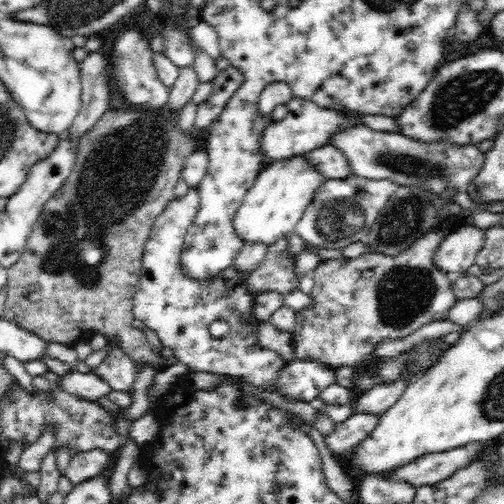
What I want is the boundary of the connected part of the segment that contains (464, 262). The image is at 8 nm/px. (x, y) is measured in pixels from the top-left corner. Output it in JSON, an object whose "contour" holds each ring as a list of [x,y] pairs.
{"contour":[[[464,226],[442,242],[436,252],[436,265],[448,272],[466,273],[475,256],[486,244],[486,229]]]}

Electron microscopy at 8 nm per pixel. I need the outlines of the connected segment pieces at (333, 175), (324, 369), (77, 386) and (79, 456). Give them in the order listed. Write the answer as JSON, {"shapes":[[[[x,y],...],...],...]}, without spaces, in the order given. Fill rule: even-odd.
{"shapes":[[[[324,145],[308,152],[310,161],[329,179],[344,179],[354,175],[348,155],[336,145]]],[[[314,359],[287,362],[276,378],[279,393],[290,400],[310,402],[313,398],[320,397],[328,386],[337,384],[336,369]]],[[[70,370],[66,374],[60,375],[57,378],[57,384],[68,394],[92,399],[92,401],[96,401],[111,390],[106,381],[98,375],[94,375],[92,372],[86,374],[78,370]]],[[[90,450],[89,452],[76,453],[70,458],[70,464],[65,471],[65,476],[70,478],[74,485],[96,476],[100,471],[108,468],[108,454],[102,450]]]]}

